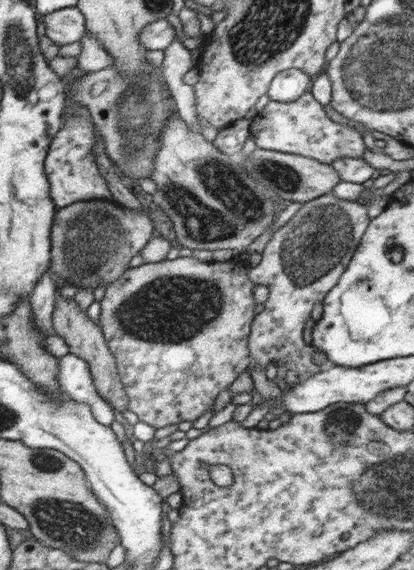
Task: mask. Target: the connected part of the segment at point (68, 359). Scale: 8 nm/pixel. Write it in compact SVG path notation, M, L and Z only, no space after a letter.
M70 353L60 357L58 381L60 389L68 399L90 404L94 418L100 424L109 427L113 420L112 410L110 405L96 393L83 359Z

